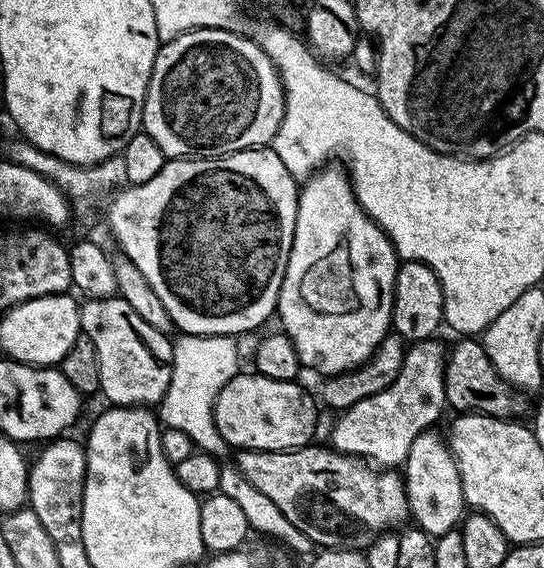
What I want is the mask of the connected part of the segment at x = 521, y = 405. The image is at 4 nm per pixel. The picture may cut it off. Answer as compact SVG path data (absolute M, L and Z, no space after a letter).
M465 336L454 346L447 358L446 368L446 400L457 412L476 412L490 414L496 418L512 419L521 416L525 410L525 402L520 393L491 364L484 345L476 337Z

